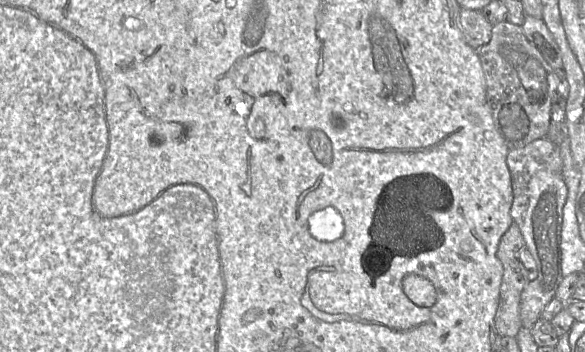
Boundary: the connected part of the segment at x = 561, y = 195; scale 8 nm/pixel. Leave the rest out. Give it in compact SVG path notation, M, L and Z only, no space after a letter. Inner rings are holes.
M548 138L510 150L507 164L511 175L513 202L511 215L519 226L525 246L537 265L537 277L528 281L521 293L522 327L532 329L544 307L554 298L563 279L561 269L561 229L568 189L563 178L563 161L559 145Z

